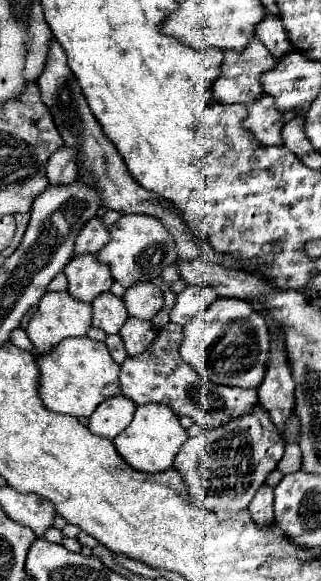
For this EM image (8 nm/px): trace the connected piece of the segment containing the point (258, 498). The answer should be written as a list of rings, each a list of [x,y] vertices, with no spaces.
[[[265,483],[257,489],[251,505],[249,505],[249,511],[253,515],[253,521],[257,525],[269,525],[275,515],[273,515],[273,489]]]

